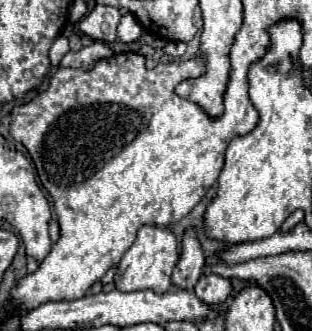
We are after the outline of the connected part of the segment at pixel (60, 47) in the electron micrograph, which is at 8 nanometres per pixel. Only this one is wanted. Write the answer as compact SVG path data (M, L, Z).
M65 35L57 37L57 39L55 39L55 43L51 45L51 51L49 51L51 65L53 65L53 67L57 67L57 65L59 65L59 61L63 59L63 55L65 55L67 51L69 51L69 39L67 39Z

